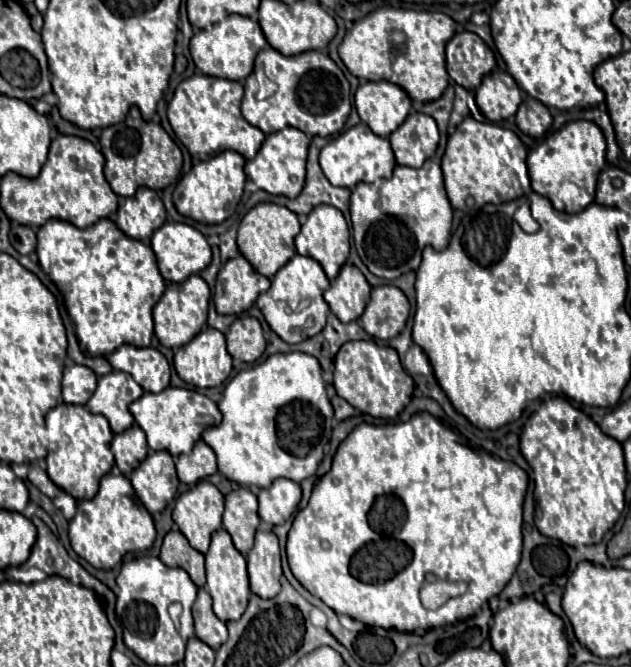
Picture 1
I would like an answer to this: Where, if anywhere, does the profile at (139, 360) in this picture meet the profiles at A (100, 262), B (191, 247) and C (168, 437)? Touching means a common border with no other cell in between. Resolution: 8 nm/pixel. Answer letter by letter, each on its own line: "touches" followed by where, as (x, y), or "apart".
A: touches (129, 345)
B: apart
C: touches (158, 391)

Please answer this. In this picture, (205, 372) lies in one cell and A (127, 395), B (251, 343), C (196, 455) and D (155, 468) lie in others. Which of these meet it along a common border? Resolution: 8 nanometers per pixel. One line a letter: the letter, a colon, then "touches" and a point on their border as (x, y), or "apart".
A: apart
B: touches (227, 348)
C: apart
D: apart

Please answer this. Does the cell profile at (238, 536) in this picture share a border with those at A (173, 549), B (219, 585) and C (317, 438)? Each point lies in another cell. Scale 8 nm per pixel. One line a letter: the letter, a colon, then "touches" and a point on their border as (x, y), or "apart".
A: apart
B: touches (233, 542)
C: touches (246, 486)

